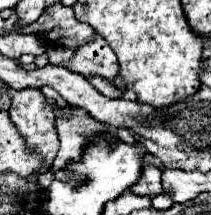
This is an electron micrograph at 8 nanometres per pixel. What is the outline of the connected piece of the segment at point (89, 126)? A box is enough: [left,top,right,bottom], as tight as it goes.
[52,108,106,168]

